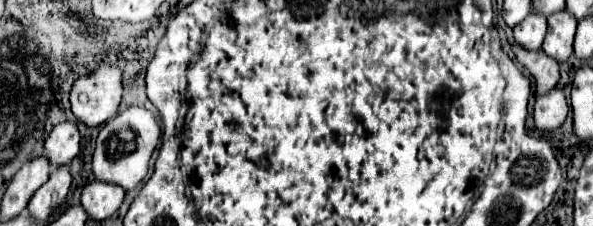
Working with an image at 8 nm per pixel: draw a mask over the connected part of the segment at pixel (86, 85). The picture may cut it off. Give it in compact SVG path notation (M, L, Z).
M101 65L95 73L73 83L71 111L83 125L99 127L117 115L121 93L121 69Z

